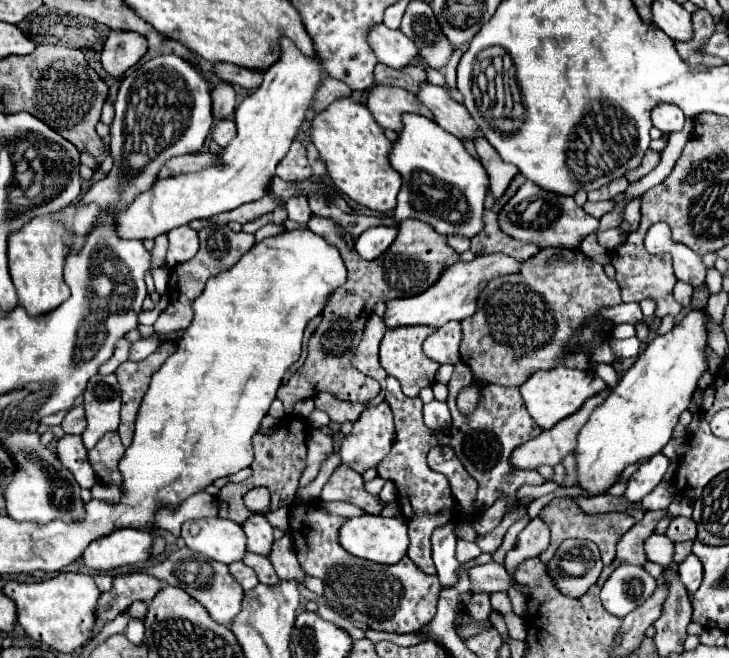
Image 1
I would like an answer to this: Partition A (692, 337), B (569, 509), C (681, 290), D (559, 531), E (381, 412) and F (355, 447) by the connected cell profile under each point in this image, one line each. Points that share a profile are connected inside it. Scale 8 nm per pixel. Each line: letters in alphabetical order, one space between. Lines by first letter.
A
B D
C
E F

